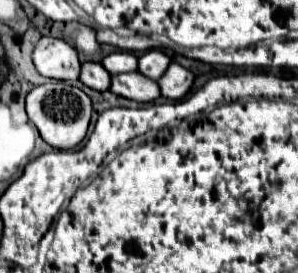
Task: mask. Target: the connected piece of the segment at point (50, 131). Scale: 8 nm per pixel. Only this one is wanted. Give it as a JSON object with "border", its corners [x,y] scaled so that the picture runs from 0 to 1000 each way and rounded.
{"border":[[[171,293],[91,344],[91,425],[124,462],[138,505],[158,527],[198,549],[232,549],[252,542],[292,491],[305,440],[305,366],[272,322],[252,322],[225,300]]]}

